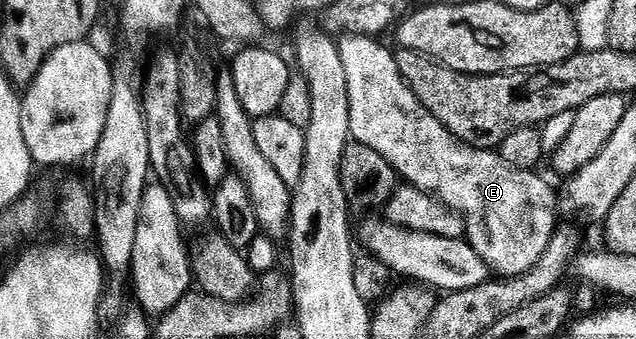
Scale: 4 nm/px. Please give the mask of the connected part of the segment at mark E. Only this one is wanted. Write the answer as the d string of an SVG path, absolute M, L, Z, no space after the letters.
M347 37L339 43L341 61L345 61L345 78L349 81L349 125L351 126L352 140L361 145L368 146L370 149L375 149L392 166L398 178L406 181L410 186L418 187L421 191L430 192L432 189L435 189L431 187L435 187L439 183L439 191L437 190L438 198L446 203L452 211L457 211L462 215L465 224L465 238L477 253L477 257L481 257L483 266L488 272L496 271L499 274L496 276L502 277L507 281L525 275L529 269L533 269L533 265L537 265L537 261L541 261L541 253L545 253L545 249L549 246L549 241L553 237L556 226L560 222L560 212L557 210L557 191L554 191L539 176L539 173L535 171L512 171L509 165L505 165L505 161L497 158L494 150L485 147L470 147L469 144L462 143L448 127L441 125L441 121L437 121L437 117L433 117L424 109L421 101L411 92L409 84L403 80L401 72L398 71L397 61L395 60L392 48L382 47L379 43L382 42L375 37L369 39Z

